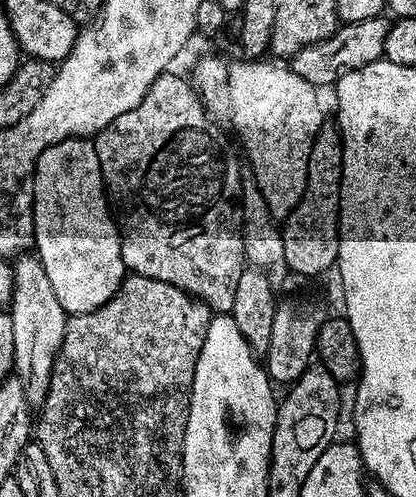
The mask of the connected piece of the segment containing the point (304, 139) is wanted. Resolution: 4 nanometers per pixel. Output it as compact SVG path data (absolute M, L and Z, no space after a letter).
M245 61L249 62L228 63L228 117L233 118L233 126L245 145L245 154L253 165L252 177L263 192L263 200L267 200L267 208L274 218L284 220L303 196L311 144L315 144L315 136L326 121L321 98L317 95L320 93L318 87L307 84L303 76L280 61Z

